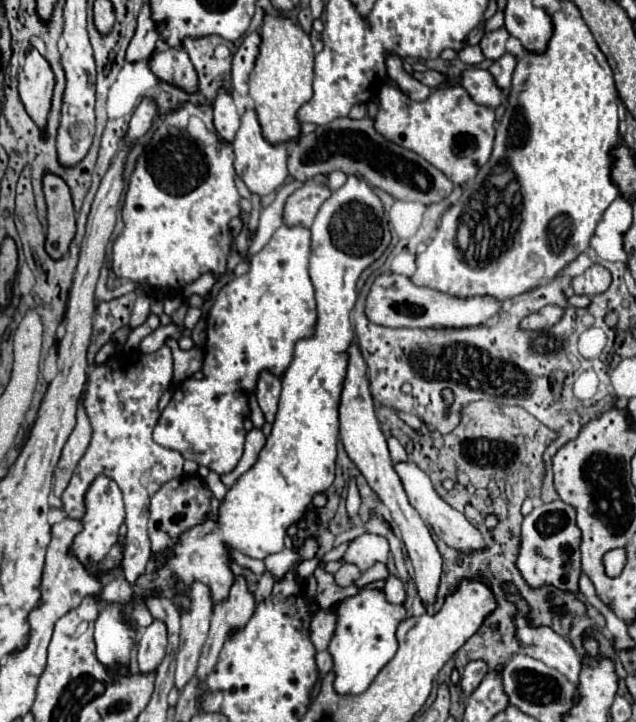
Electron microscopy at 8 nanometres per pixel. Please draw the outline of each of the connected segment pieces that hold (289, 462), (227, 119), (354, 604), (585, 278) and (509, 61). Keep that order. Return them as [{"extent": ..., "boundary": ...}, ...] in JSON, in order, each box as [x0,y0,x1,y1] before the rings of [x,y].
[{"extent":[132,176,390,610],"boundary":[[[348,176],[346,184],[332,192],[332,196],[322,204],[312,228],[312,252],[310,252],[310,278],[316,288],[318,302],[318,324],[314,338],[300,340],[294,350],[294,360],[282,376],[282,396],[278,404],[276,422],[272,424],[272,434],[268,436],[266,446],[262,448],[256,464],[242,474],[226,492],[224,500],[218,508],[218,520],[212,520],[208,514],[202,524],[192,526],[184,534],[178,536],[178,542],[166,554],[154,554],[142,576],[132,584],[134,600],[144,604],[148,594],[160,594],[170,598],[178,610],[190,608],[190,598],[186,592],[178,592],[176,584],[182,582],[190,586],[192,582],[202,582],[210,588],[212,604],[218,604],[228,598],[228,592],[234,584],[234,574],[230,570],[232,554],[230,548],[242,550],[242,554],[250,558],[264,560],[270,554],[276,554],[284,548],[286,530],[298,524],[312,498],[318,492],[324,492],[334,482],[334,460],[336,460],[336,444],[338,444],[338,394],[342,390],[342,382],[346,378],[346,350],[354,340],[354,332],[350,326],[350,310],[356,302],[356,282],[360,272],[368,268],[376,258],[382,256],[386,246],[390,244],[388,220],[384,216],[384,208],[380,198],[372,192],[372,188],[356,176]]]},{"extent":[214,90,240,142],"boundary":[[[220,90],[216,102],[214,102],[214,128],[220,140],[232,142],[234,134],[240,126],[240,116],[236,112],[236,106],[232,102],[232,96],[226,90]]]},{"extent":[328,562,406,694],"boundary":[[[376,562],[372,568],[362,572],[362,576],[354,582],[358,586],[358,594],[338,602],[334,610],[336,630],[328,644],[328,652],[334,658],[332,672],[336,694],[362,694],[398,650],[396,628],[406,618],[406,608],[390,604],[382,590],[368,588],[372,582],[384,580],[386,576],[388,576],[386,564]]]},{"extent":[572,264,612,296],"boundary":[[[594,264],[592,268],[588,268],[584,274],[576,276],[572,280],[572,290],[574,294],[586,294],[586,296],[596,296],[596,294],[602,294],[604,290],[608,290],[612,278],[610,278],[610,272],[600,266],[600,264]]]},{"extent":[488,54,516,90],"boundary":[[[504,54],[502,58],[498,58],[496,62],[490,64],[488,72],[492,74],[492,78],[494,78],[494,82],[496,82],[496,86],[500,90],[508,90],[510,88],[514,66],[516,66],[516,58],[512,54]]]}]

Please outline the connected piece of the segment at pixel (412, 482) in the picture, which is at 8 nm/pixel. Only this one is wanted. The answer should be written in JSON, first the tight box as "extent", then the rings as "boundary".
{"extent":[394,462,486,554],"boundary":[[[402,462],[402,464],[396,464],[394,468],[396,468],[396,472],[398,472],[398,476],[400,476],[402,484],[404,484],[404,490],[406,490],[406,494],[408,494],[410,504],[418,510],[418,514],[422,516],[422,520],[436,532],[436,536],[438,536],[440,540],[444,540],[450,548],[454,548],[454,550],[458,550],[458,552],[462,552],[462,554],[470,554],[470,552],[474,552],[474,550],[484,550],[484,548],[486,548],[486,542],[484,542],[480,530],[478,530],[474,524],[470,524],[468,518],[466,518],[462,512],[454,510],[450,504],[446,504],[446,502],[436,494],[436,490],[432,488],[432,482],[430,482],[430,478],[428,478],[428,474],[424,474],[424,472],[422,472],[416,464],[412,464],[412,462]]]}

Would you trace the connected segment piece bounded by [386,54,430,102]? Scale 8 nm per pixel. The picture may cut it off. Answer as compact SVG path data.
M388 54L386 56L386 68L388 68L388 78L412 100L426 100L430 96L430 88L424 86L422 82L418 82L414 76L410 76L404 68L402 68L402 58L398 54Z

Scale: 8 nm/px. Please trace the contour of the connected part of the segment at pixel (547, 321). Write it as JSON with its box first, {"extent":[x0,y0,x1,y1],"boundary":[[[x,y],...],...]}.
{"extent":[520,306,562,330],"boundary":[[[544,306],[542,310],[522,318],[520,328],[522,330],[544,330],[544,328],[554,326],[558,322],[558,318],[562,318],[562,308],[560,306]]]}

